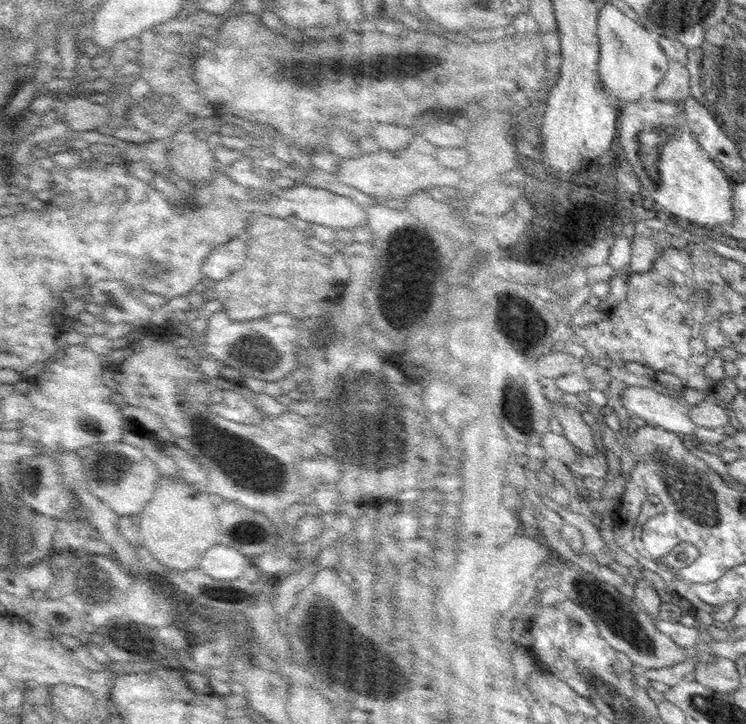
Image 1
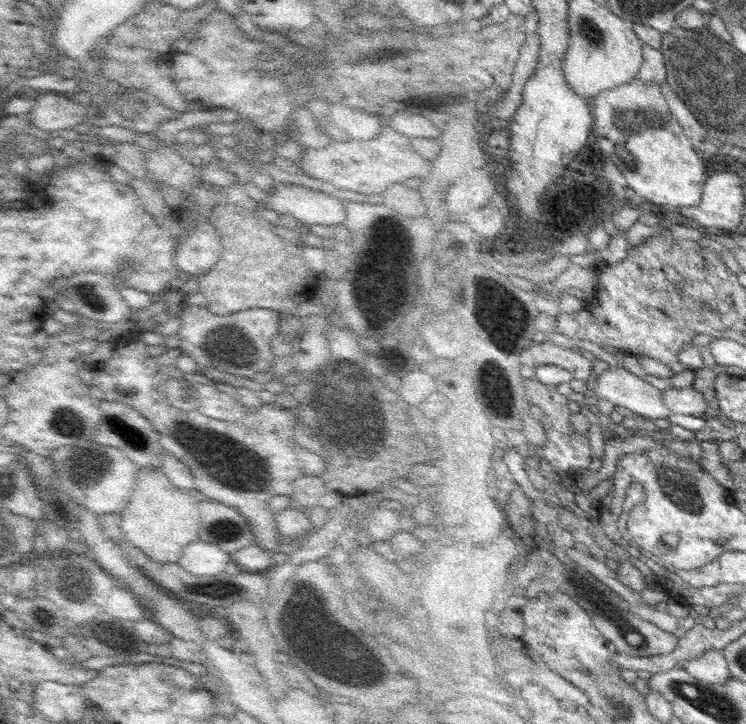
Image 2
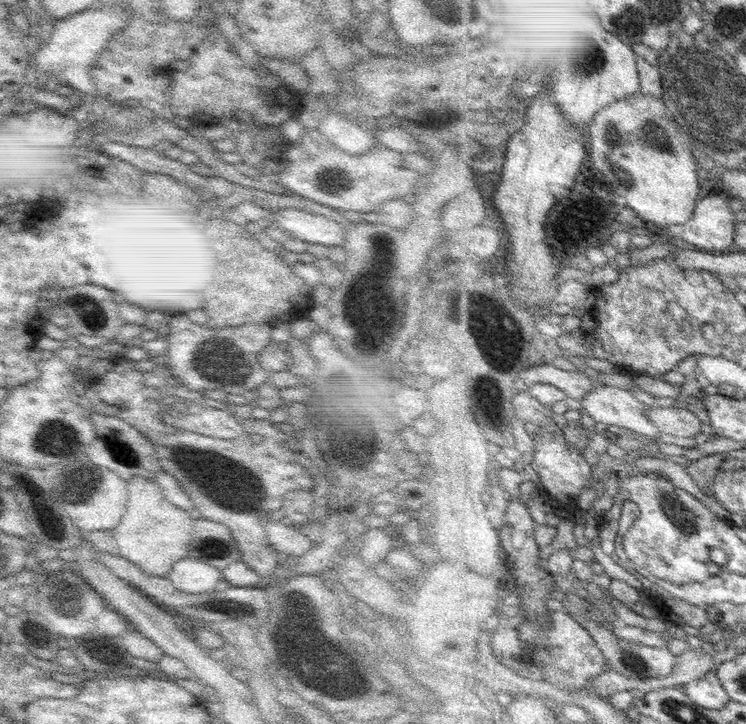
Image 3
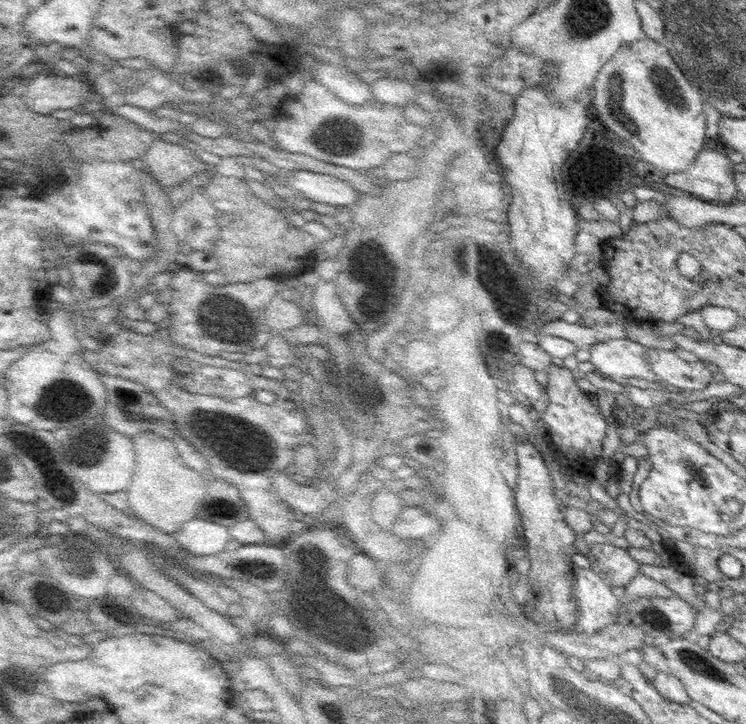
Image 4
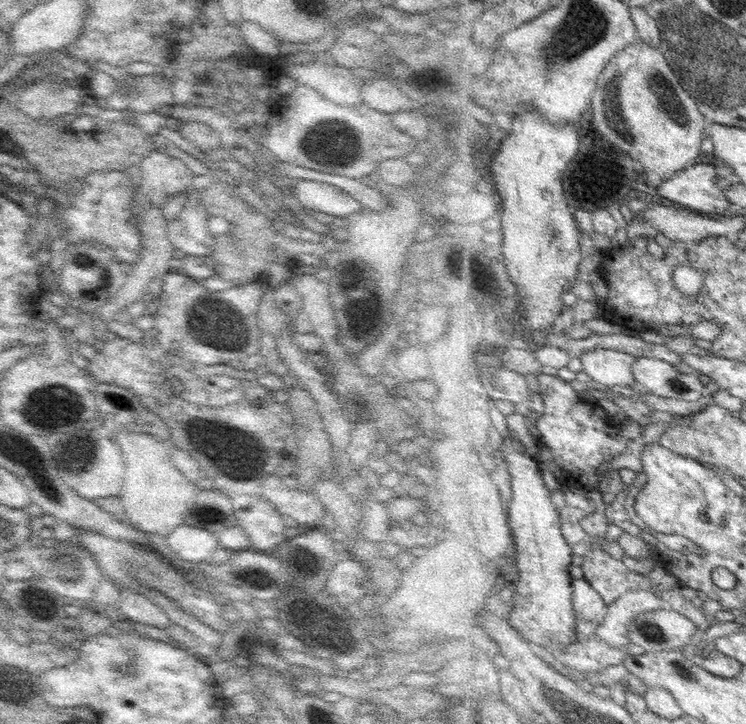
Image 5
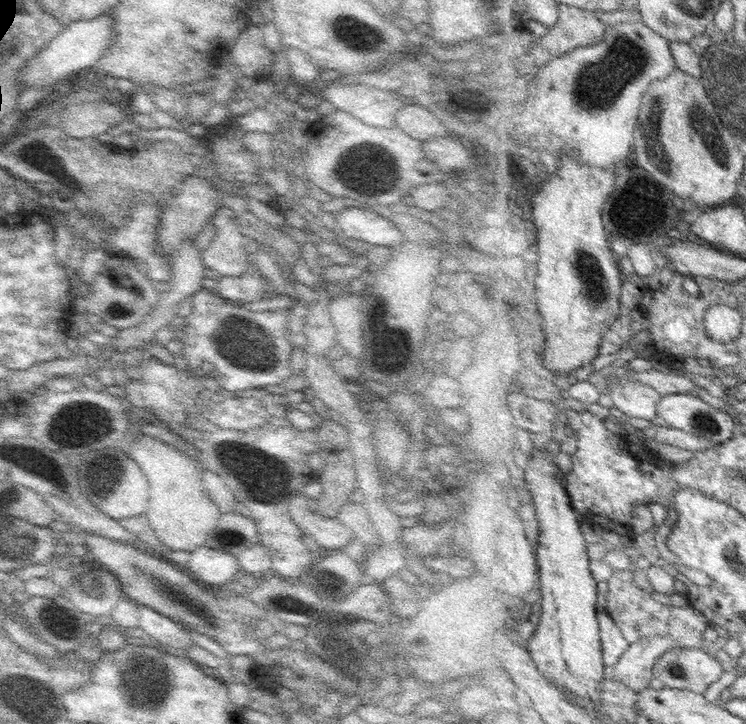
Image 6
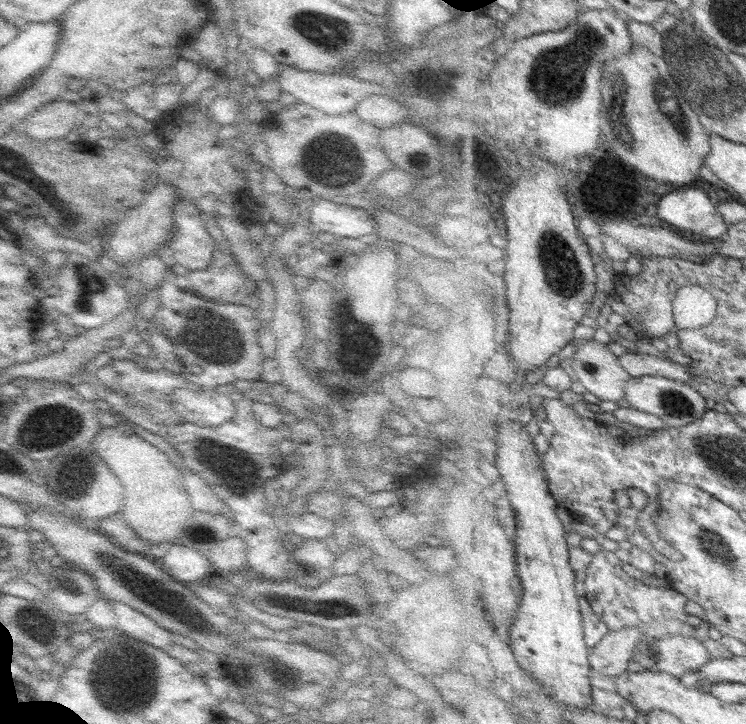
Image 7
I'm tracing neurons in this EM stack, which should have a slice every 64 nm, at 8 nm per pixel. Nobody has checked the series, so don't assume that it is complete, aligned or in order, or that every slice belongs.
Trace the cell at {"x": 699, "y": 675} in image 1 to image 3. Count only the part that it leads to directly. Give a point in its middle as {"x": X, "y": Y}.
{"x": 708, "y": 691}

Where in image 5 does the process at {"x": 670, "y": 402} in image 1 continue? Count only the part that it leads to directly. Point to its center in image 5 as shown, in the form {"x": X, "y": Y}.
{"x": 611, "y": 368}

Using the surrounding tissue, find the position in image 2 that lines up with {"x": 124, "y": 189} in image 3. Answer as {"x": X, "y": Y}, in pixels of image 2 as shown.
{"x": 129, "y": 173}

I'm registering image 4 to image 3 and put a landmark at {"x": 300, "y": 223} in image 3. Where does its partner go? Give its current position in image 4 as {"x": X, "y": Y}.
{"x": 307, "y": 181}

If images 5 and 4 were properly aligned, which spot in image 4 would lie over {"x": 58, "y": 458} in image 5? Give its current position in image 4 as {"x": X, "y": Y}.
{"x": 66, "y": 453}

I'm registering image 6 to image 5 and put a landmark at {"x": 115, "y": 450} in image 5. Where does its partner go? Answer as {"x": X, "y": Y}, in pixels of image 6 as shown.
{"x": 143, "y": 469}

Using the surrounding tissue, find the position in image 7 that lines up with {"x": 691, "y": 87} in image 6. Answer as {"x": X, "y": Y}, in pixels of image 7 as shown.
{"x": 654, "y": 69}

